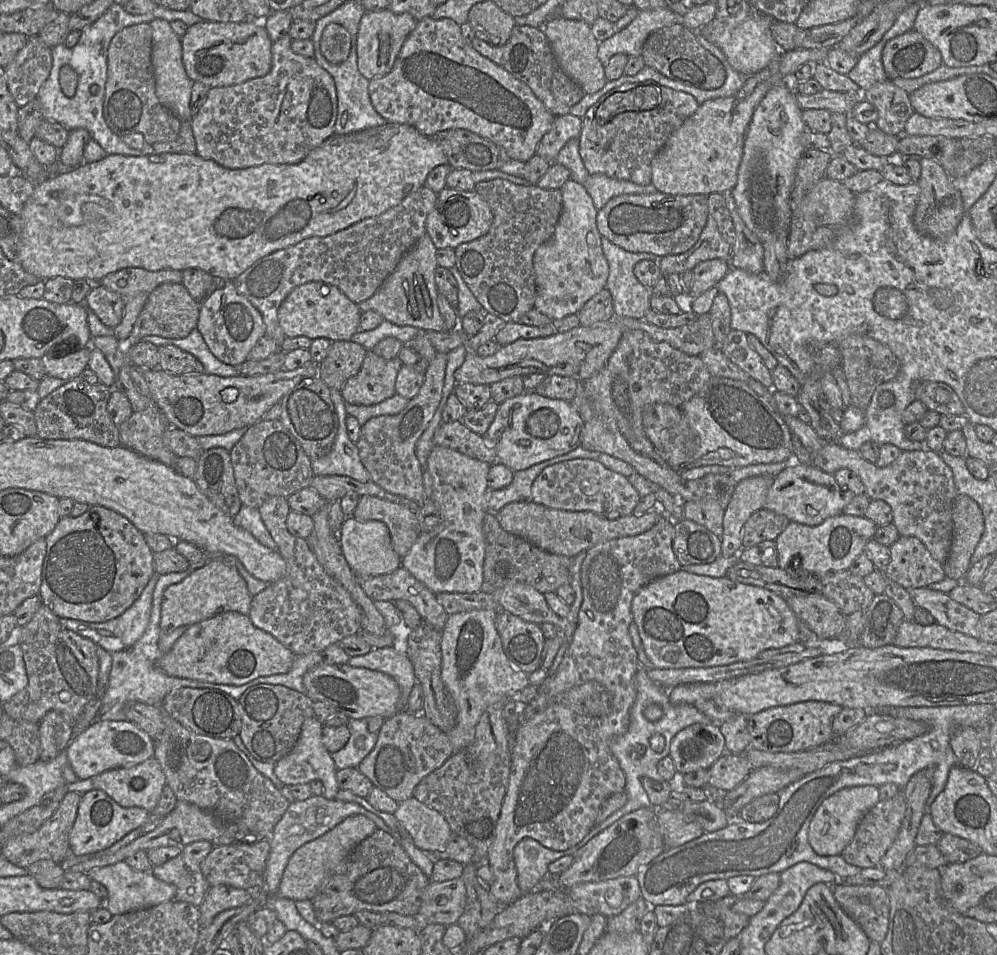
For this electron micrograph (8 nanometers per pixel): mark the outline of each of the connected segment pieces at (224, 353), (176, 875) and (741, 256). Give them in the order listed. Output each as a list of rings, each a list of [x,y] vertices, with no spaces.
[[[225,281],[222,287],[201,302],[196,329],[216,358],[228,365],[240,366],[249,359],[252,348],[265,335],[266,325],[261,313],[238,293],[234,282]]]
[[[196,841],[186,845],[181,853],[159,866],[153,866],[151,873],[158,879],[176,887],[174,900],[199,907],[211,887],[201,871],[201,863],[215,846],[210,841]]]
[[[731,191],[722,193],[736,232],[733,253],[729,260],[731,268],[738,268],[753,274],[763,271],[764,248],[758,237],[751,232],[740,217]]]

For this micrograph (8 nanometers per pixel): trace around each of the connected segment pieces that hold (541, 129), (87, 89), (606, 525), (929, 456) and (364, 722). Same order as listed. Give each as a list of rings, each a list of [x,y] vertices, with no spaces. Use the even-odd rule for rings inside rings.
[[[428,16],[418,21],[403,43],[391,71],[370,80],[368,91],[375,110],[388,123],[411,125],[426,136],[451,129],[466,129],[501,146],[511,160],[526,163],[536,154],[540,140],[555,119],[529,86],[475,50],[463,37],[461,26],[449,18]]]
[[[114,2],[98,20],[81,31],[81,37],[73,48],[68,48],[64,44],[53,47],[51,71],[37,96],[43,120],[59,123],[70,132],[77,128],[86,129],[90,133],[91,139],[96,141],[107,154],[142,156],[151,153],[151,150],[148,149],[138,150],[129,147],[123,142],[122,137],[115,134],[108,127],[103,116],[103,103],[107,81],[107,53],[111,40],[125,27],[141,23],[150,24],[157,18],[168,22],[179,20],[187,26],[204,22],[201,17],[190,10],[178,11],[158,6],[150,13],[134,15],[128,13],[122,6]],[[64,65],[70,66],[78,75],[76,92],[71,98],[65,96],[59,82],[59,71]]]
[[[531,500],[511,502],[496,515],[505,531],[525,538],[542,550],[568,557],[573,557],[607,540],[642,534],[651,529],[663,516],[656,506],[655,509],[642,515],[631,514],[609,519],[592,511],[551,509]]]
[[[825,440],[815,453],[812,465],[829,474],[842,468],[851,470],[862,481],[865,494],[871,500],[883,500],[891,507],[892,523],[900,536],[918,538],[934,559],[941,564],[946,561],[952,544],[953,502],[958,494],[952,470],[939,453],[929,449],[902,451],[894,462],[878,467],[865,460],[858,450],[846,449],[834,440]]]
[[[368,718],[350,719],[348,722],[350,738],[346,745],[332,753],[336,768],[358,768],[362,760],[374,748],[378,734],[368,730]]]

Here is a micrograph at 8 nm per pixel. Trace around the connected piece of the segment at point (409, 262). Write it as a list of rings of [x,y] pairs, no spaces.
[[[425,233],[405,253],[378,290],[370,298],[358,304],[360,311],[375,311],[385,320],[399,326],[409,325],[424,331],[445,331],[445,321],[437,304],[439,291],[435,281],[435,270],[438,266],[436,252],[437,248],[431,237]]]

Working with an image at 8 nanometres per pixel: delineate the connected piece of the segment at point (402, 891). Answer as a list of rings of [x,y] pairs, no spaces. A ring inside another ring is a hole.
[[[377,828],[351,852],[346,872],[331,877],[310,901],[319,924],[331,923],[357,911],[393,912],[418,917],[422,895],[429,883],[429,877],[413,863],[400,843]]]

